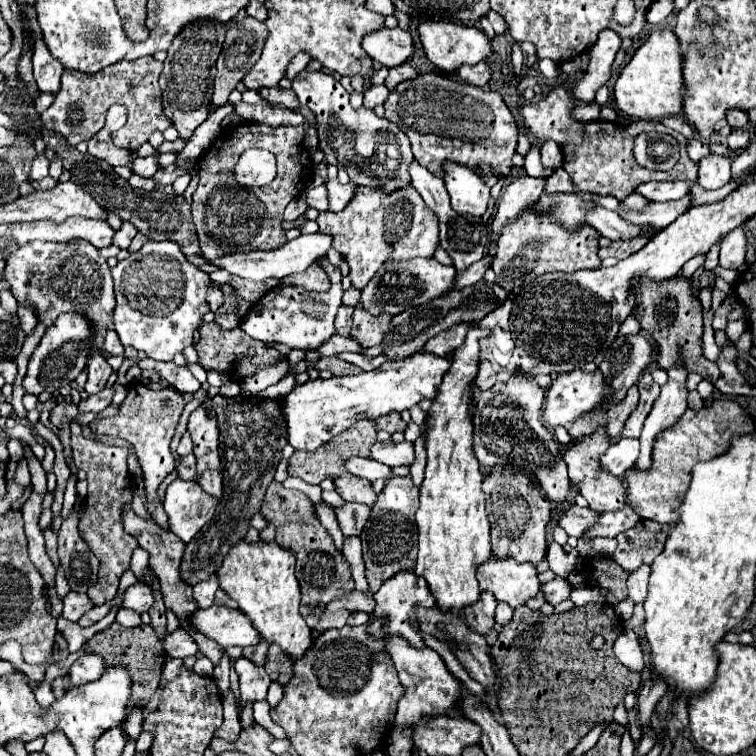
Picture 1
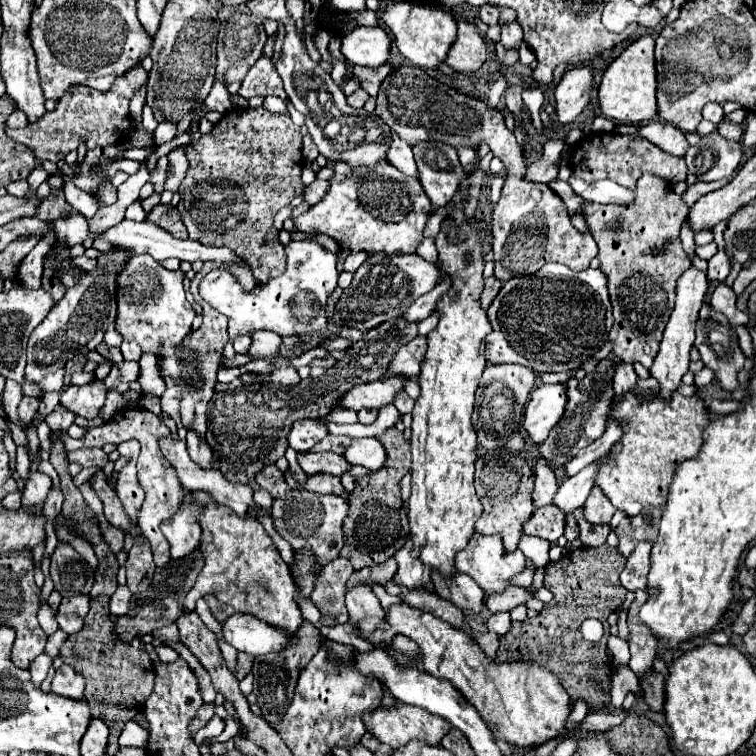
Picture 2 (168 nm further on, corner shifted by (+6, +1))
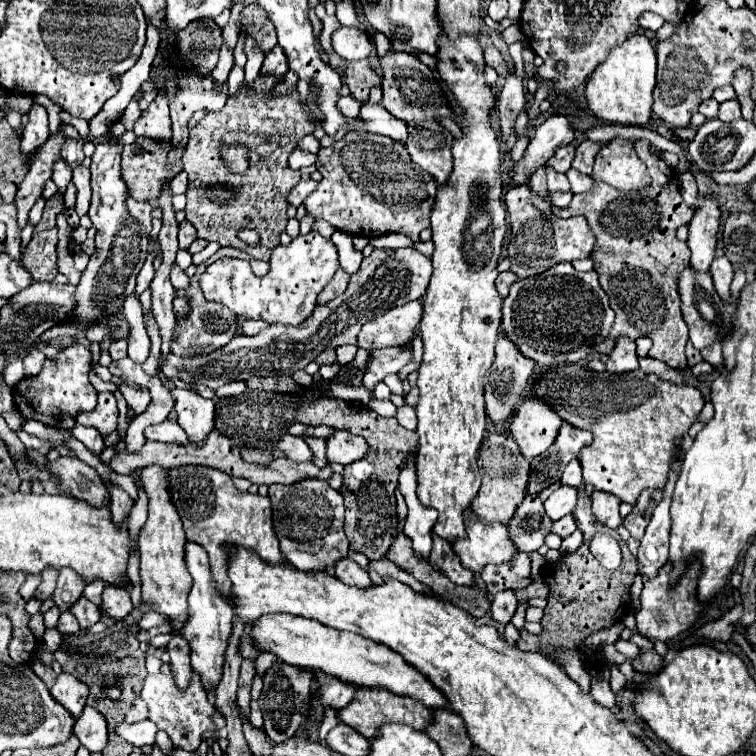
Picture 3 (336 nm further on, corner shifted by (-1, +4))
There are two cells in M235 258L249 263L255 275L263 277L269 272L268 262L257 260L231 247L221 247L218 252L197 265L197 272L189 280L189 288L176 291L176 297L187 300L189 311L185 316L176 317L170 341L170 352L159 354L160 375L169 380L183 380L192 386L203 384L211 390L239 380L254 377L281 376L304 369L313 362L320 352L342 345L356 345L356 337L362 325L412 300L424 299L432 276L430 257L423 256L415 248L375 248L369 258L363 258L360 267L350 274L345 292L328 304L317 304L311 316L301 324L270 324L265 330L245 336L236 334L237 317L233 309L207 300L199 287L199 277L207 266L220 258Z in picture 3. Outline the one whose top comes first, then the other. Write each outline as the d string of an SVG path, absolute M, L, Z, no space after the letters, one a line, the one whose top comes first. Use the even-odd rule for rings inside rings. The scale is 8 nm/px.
M221 247L218 252L208 258L208 260L197 265L197 272L195 272L195 275L193 275L189 280L189 288L176 291L176 297L182 296L182 299L187 300L189 311L186 312L185 316L176 317L170 341L170 351L173 353L177 353L180 356L188 356L194 353L214 352L217 348L222 348L222 346L228 344L229 341L236 336L235 332L237 332L238 314L236 314L233 309L227 308L221 303L207 300L203 296L201 287L199 287L198 284L199 277L203 272L205 272L207 266L214 264L216 260L220 260L220 258L223 257L247 261L255 275L259 275L260 277L267 275L270 269L268 262L252 258L251 256L248 256L248 254L244 254L243 252L231 247Z
M375 248L369 258L363 258L360 267L350 274L345 292L328 304L317 304L311 316L301 324L270 324L265 330L245 336L236 334L228 344L214 352L180 356L170 351L159 354L160 375L169 380L183 380L192 386L203 384L211 390L239 380L254 377L281 376L304 369L320 352L342 345L356 345L356 337L362 325L412 300L424 299L432 276L430 257L423 256L415 248Z

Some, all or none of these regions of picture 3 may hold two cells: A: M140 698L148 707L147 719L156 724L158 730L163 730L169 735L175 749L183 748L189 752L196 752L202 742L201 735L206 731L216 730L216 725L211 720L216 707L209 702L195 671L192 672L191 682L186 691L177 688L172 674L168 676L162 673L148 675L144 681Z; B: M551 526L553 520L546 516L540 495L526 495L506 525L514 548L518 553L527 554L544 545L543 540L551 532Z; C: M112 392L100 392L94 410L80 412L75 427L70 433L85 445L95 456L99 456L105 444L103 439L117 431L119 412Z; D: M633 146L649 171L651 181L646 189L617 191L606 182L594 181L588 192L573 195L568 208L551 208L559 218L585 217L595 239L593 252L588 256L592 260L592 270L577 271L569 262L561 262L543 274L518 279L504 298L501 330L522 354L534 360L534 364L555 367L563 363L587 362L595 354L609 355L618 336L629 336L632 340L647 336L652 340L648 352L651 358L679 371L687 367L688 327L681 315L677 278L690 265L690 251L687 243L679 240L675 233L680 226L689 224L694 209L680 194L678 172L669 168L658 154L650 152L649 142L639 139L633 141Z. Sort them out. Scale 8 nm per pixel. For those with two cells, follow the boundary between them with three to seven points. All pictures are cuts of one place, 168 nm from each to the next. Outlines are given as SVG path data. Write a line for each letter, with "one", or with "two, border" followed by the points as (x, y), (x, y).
A: one
B: one
C: two, border (76, 423), (91, 426), (103, 438)
D: two, border (592, 268), (613, 313), (607, 335), (593, 347), (595, 353)

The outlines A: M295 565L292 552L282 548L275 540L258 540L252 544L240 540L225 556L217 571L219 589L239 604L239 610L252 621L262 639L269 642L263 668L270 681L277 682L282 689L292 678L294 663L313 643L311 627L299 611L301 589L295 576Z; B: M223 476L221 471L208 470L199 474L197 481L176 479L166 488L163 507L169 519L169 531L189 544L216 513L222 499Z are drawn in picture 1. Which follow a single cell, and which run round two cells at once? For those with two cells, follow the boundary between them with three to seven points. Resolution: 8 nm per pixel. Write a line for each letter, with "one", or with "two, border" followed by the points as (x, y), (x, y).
A: two, border (269, 643), (276, 643), (281, 649), (296, 659)
B: two, border (197, 481), (206, 492), (220, 499)

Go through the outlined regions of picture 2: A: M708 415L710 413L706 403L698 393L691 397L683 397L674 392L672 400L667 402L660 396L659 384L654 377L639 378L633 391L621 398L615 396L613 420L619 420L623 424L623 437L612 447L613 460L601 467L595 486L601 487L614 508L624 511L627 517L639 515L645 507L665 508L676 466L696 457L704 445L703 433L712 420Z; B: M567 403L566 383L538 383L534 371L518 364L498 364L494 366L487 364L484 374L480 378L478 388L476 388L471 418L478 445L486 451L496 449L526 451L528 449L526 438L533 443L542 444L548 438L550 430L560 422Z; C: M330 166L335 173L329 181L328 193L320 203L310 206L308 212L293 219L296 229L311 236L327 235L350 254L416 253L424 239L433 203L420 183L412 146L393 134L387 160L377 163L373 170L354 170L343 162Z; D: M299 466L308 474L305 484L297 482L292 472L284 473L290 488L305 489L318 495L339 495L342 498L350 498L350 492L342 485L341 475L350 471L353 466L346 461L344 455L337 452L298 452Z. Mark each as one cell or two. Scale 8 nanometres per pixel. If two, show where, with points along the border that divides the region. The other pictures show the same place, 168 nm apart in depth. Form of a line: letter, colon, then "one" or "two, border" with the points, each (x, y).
A: one
B: two, border (538, 384), (530, 392), (522, 414), (522, 431), (526, 437)
C: two, border (386, 160), (402, 173), (419, 180)
D: two, border (308, 476), (321, 472), (339, 476)

